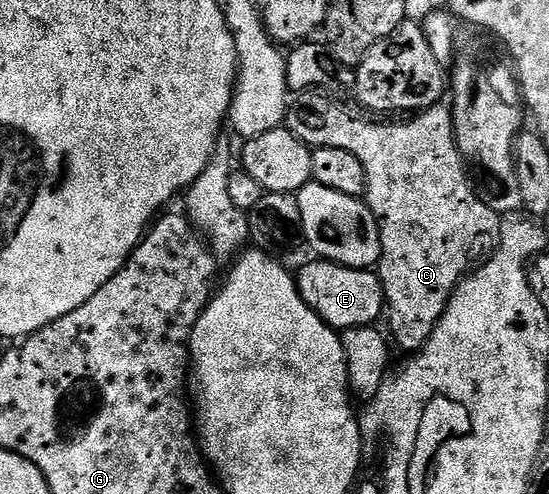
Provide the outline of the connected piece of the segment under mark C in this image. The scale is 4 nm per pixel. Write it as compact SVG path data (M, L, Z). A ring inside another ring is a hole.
M324 92L297 93L288 108L286 129L310 148L342 148L342 152L350 152L350 156L358 156L358 160L362 160L368 185L366 203L380 226L381 258L378 273L380 283L384 286L387 329L395 345L397 342L407 352L421 350L426 340L430 340L438 320L442 320L457 286L477 266L483 266L500 247L501 215L495 214L476 194L464 155L456 143L452 112L447 105L432 106L417 113L413 122L383 126L380 122L363 122L348 114L346 107L331 100L336 101Z

